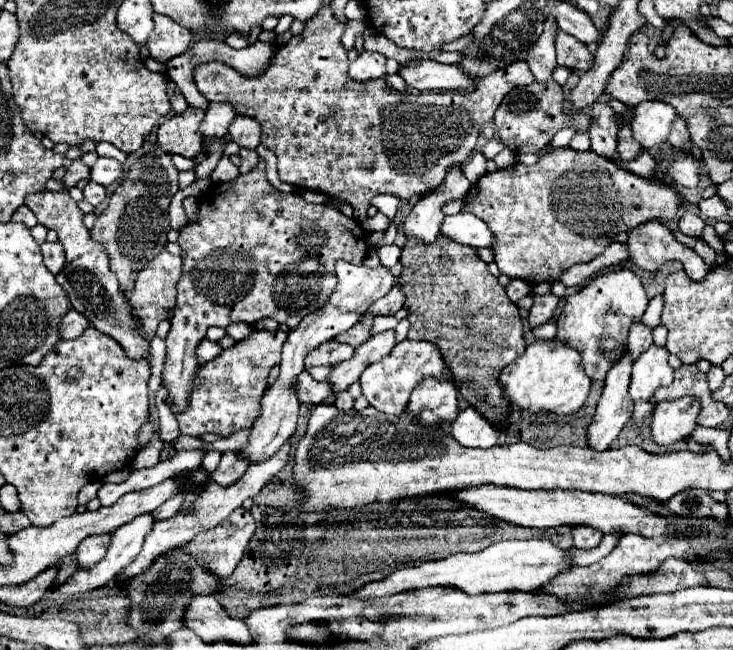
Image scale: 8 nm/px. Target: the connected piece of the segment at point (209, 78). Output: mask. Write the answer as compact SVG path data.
M328 3L304 25L300 35L294 35L286 45L278 47L270 67L262 75L244 77L226 63L210 61L196 65L194 81L208 101L228 101L238 115L256 117L260 121L262 145L276 153L278 175L284 183L328 193L332 199L342 199L354 207L354 219L360 221L366 219L366 209L370 207L372 197L380 193L412 199L414 195L434 189L440 183L440 177L444 177L444 169L448 169L448 165L466 161L472 155L482 125L492 121L504 95L534 81L526 61L516 61L506 69L486 75L484 81L480 81L480 85L470 93L424 91L412 95L388 87L384 77L364 83L352 81L348 77L350 61L340 41L344 31L346 25L334 17L332 5Z

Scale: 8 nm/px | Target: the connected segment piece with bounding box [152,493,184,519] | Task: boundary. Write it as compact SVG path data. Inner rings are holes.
M178 493L176 497L172 497L172 499L168 499L168 501L164 501L162 505L160 505L160 509L156 509L156 511L152 511L154 513L154 517L156 519L166 519L166 517L170 517L172 513L176 513L178 509L180 509L180 505L182 505L182 493Z

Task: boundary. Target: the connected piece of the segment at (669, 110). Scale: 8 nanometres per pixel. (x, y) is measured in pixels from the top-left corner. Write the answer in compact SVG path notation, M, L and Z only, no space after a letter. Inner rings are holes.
M644 101L634 109L634 121L630 123L634 139L644 147L652 149L668 141L676 111L672 105L662 101Z

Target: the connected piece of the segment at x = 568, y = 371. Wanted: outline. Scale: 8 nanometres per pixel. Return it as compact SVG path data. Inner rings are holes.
M544 323L532 329L532 337L540 341L530 341L522 357L510 363L500 373L500 385L504 397L510 401L510 411L518 413L554 413L554 415L574 415L584 405L592 381L586 377L576 349L554 341L556 325ZM552 339L552 341L550 341Z

